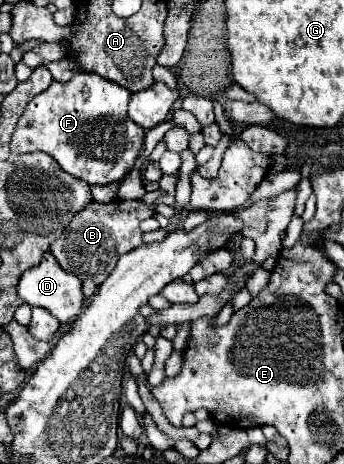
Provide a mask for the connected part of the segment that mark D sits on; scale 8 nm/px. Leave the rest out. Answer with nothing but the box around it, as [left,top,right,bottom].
[17,253,83,323]

